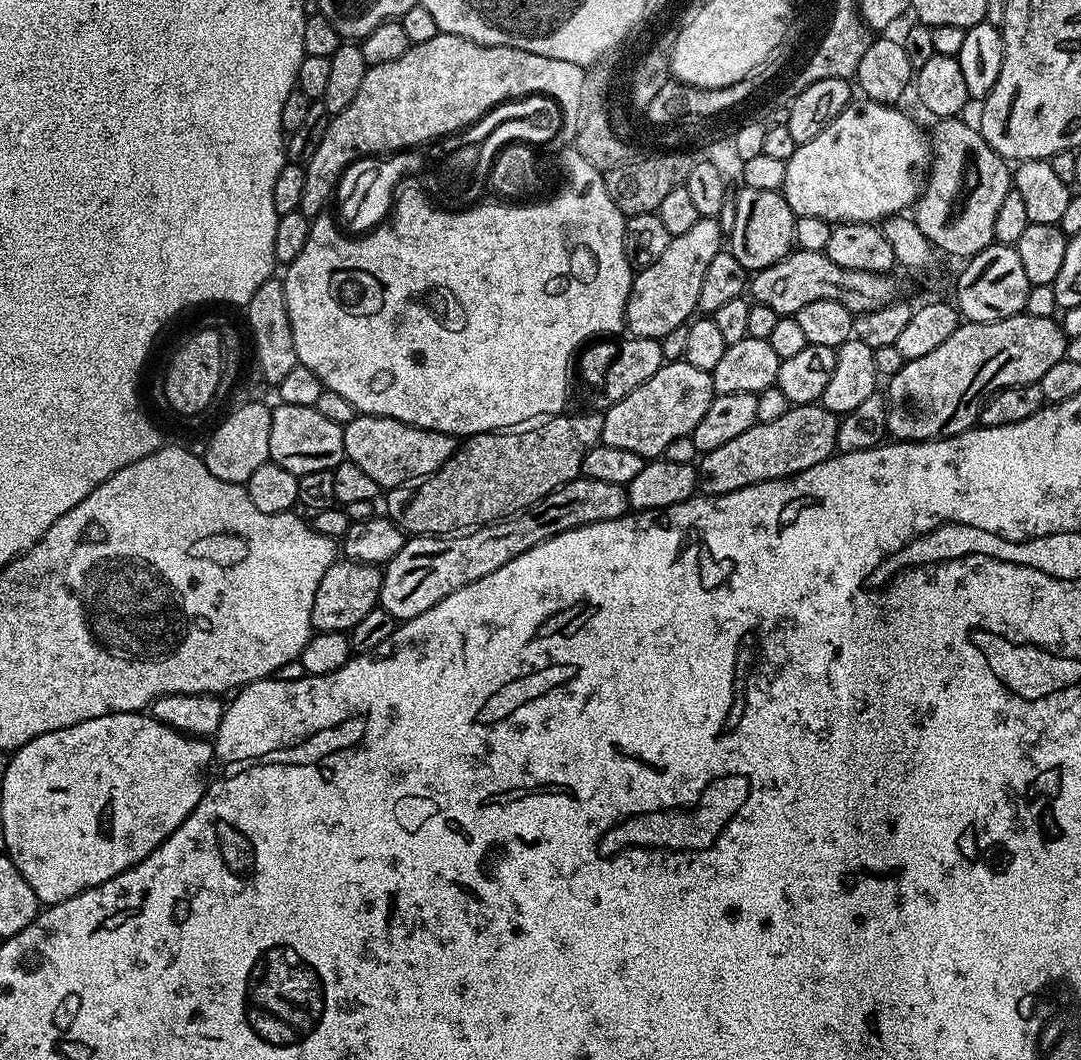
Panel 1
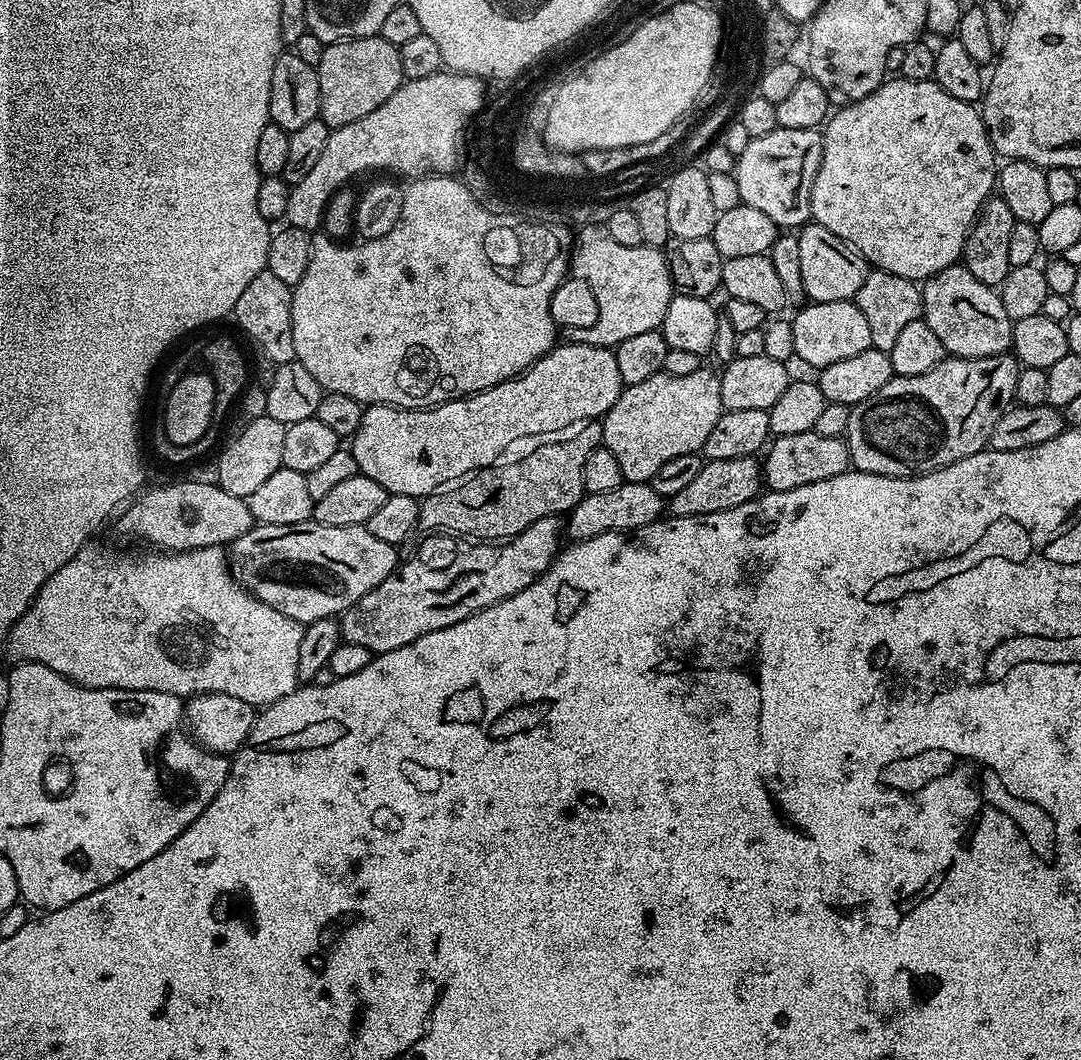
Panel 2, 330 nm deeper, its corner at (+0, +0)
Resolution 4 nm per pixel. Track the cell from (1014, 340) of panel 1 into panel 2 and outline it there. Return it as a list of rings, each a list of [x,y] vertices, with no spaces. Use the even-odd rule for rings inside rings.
[[[1012,354],[974,358],[949,355],[934,370],[926,370],[926,374],[893,375],[882,390],[851,405],[846,433],[851,467],[857,472],[883,476],[919,476],[921,472],[933,472],[985,451],[994,422],[1002,418],[1005,408],[1016,399],[1021,367]]]

